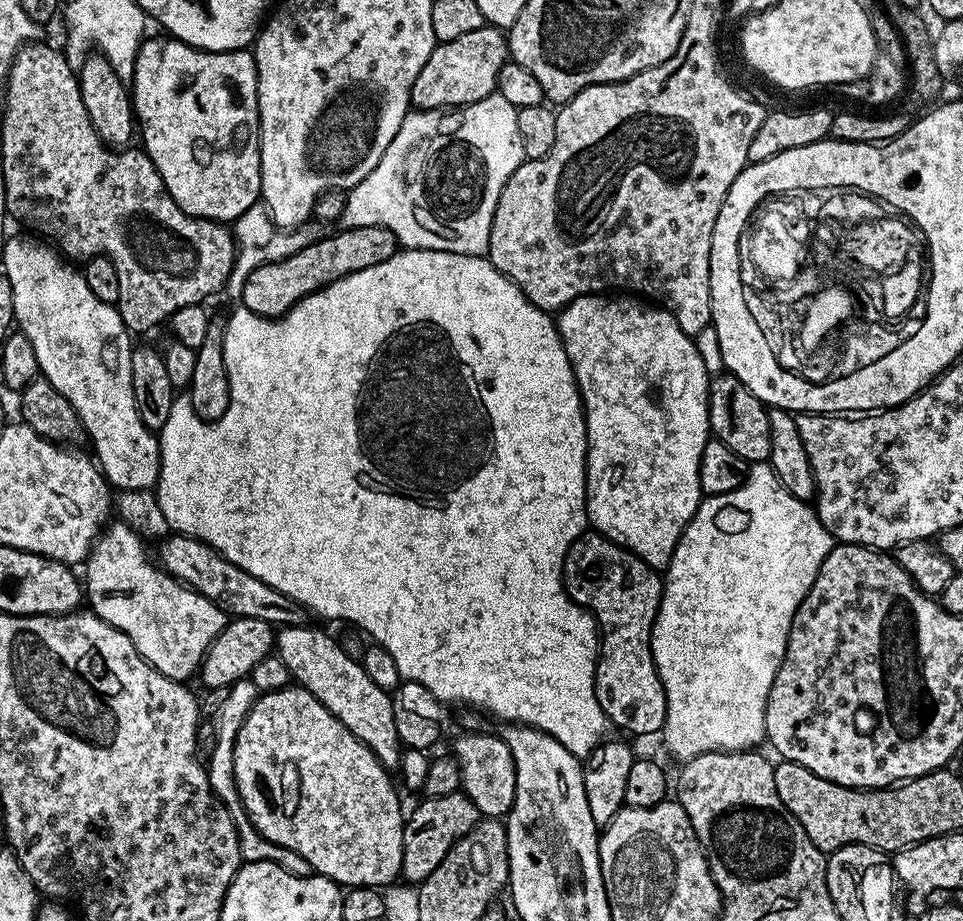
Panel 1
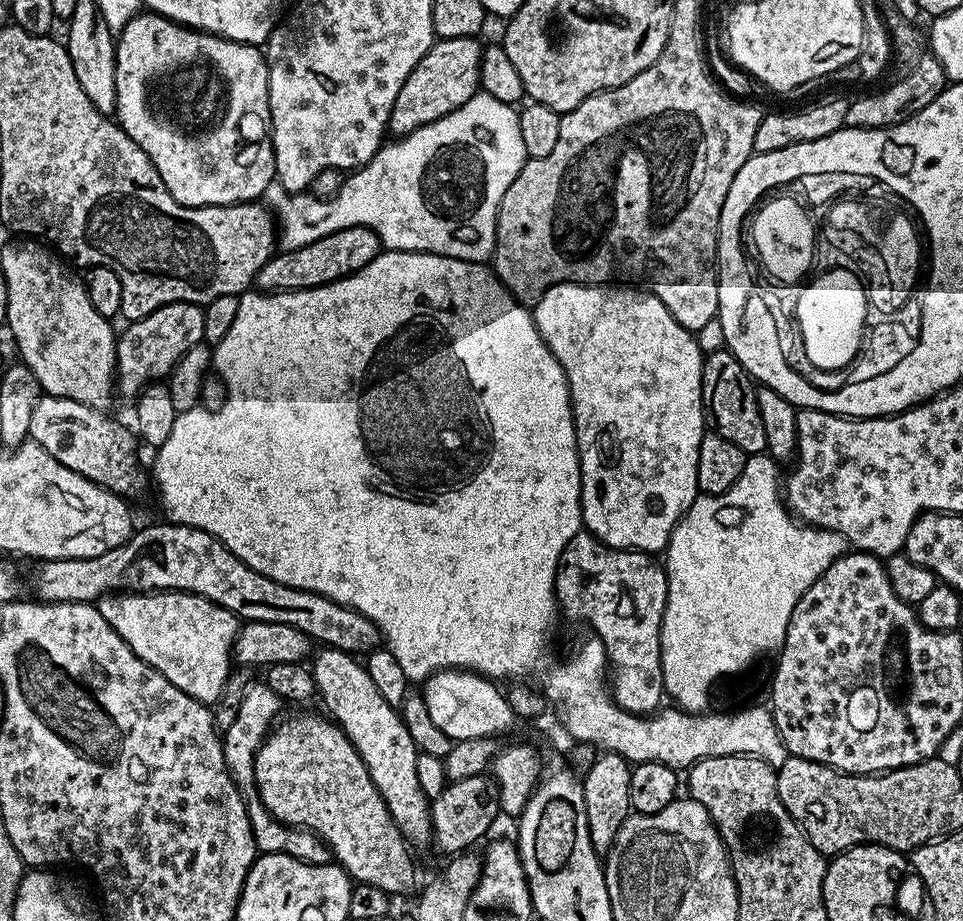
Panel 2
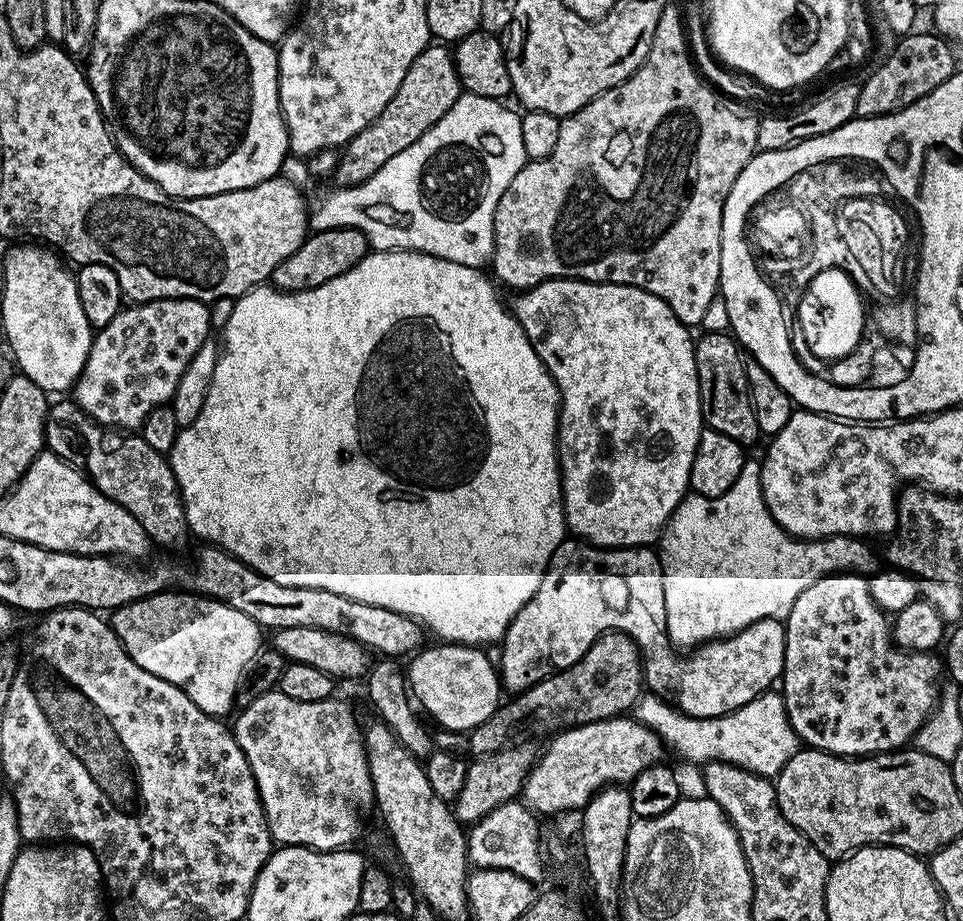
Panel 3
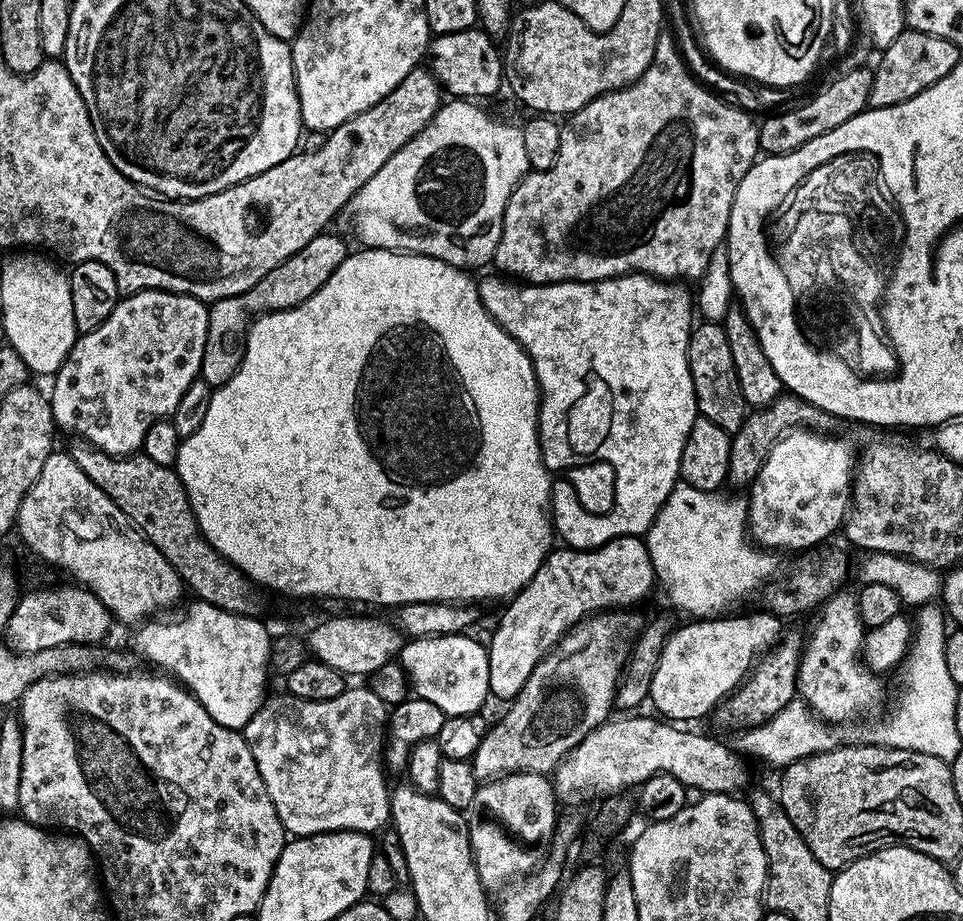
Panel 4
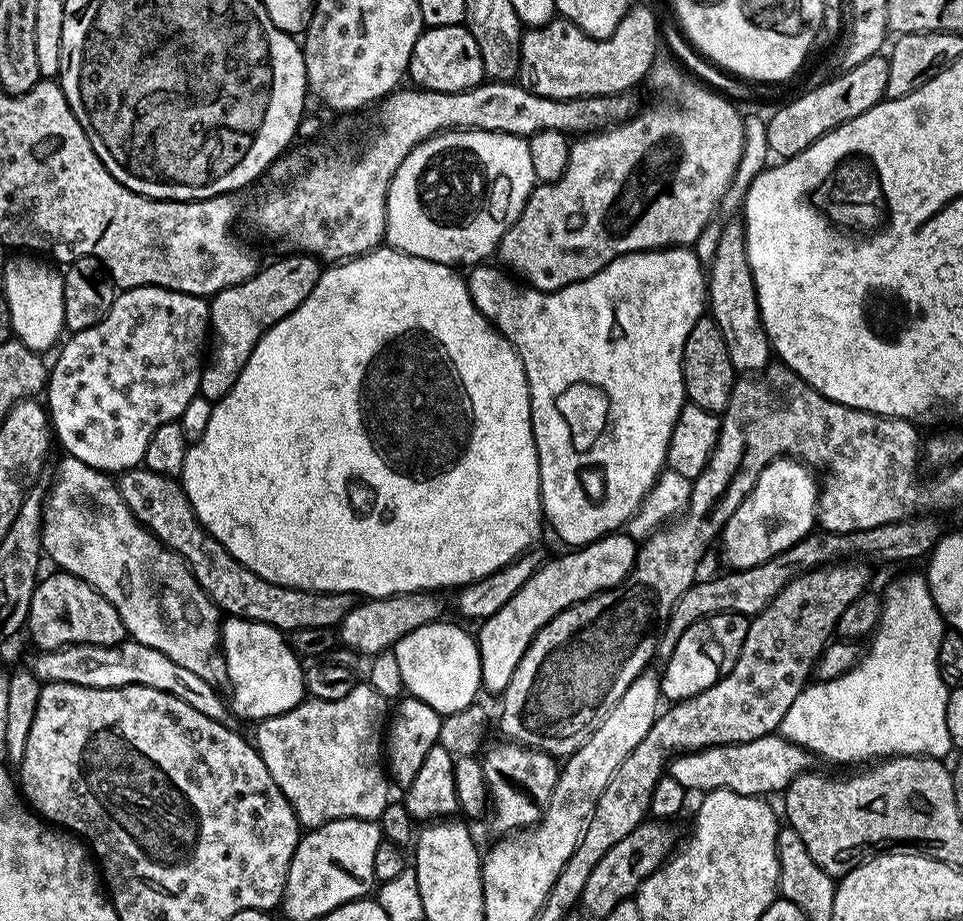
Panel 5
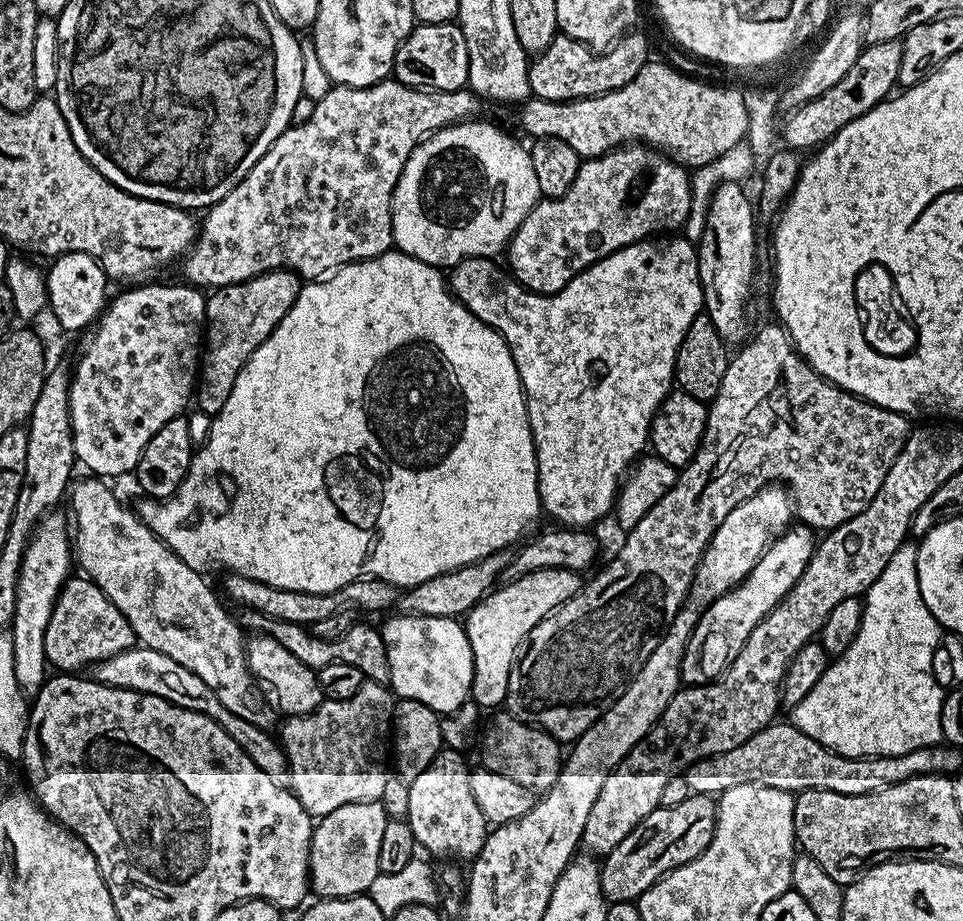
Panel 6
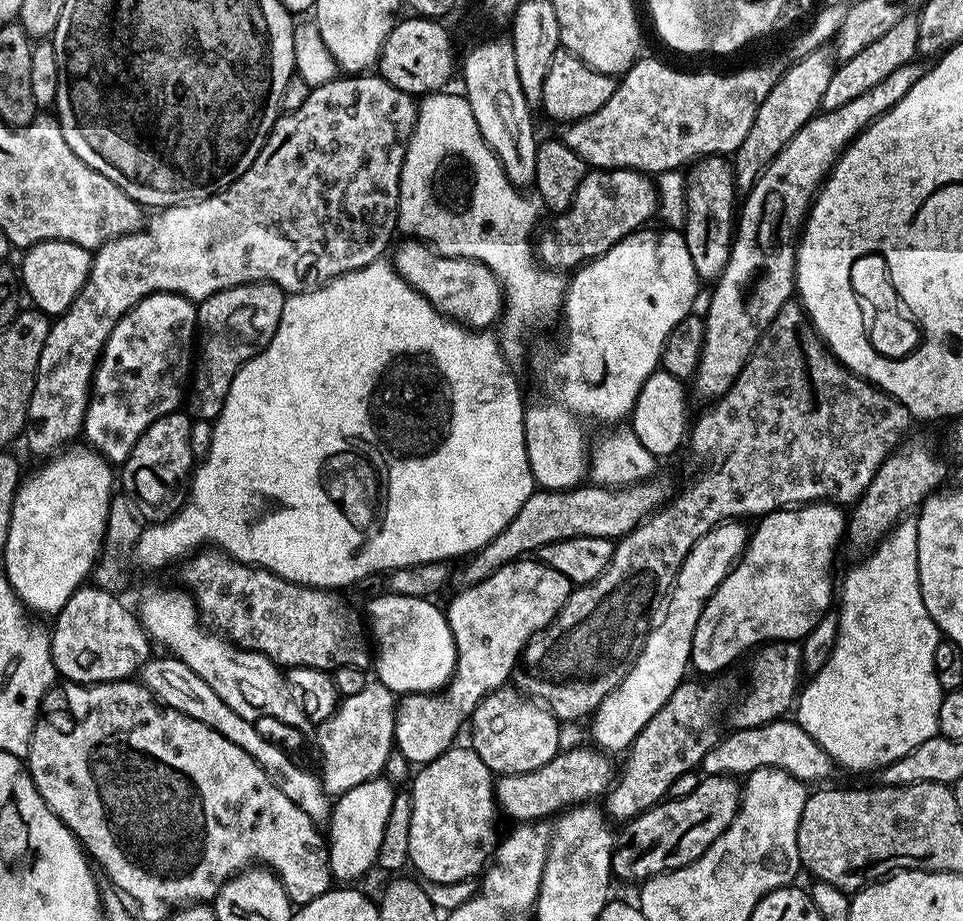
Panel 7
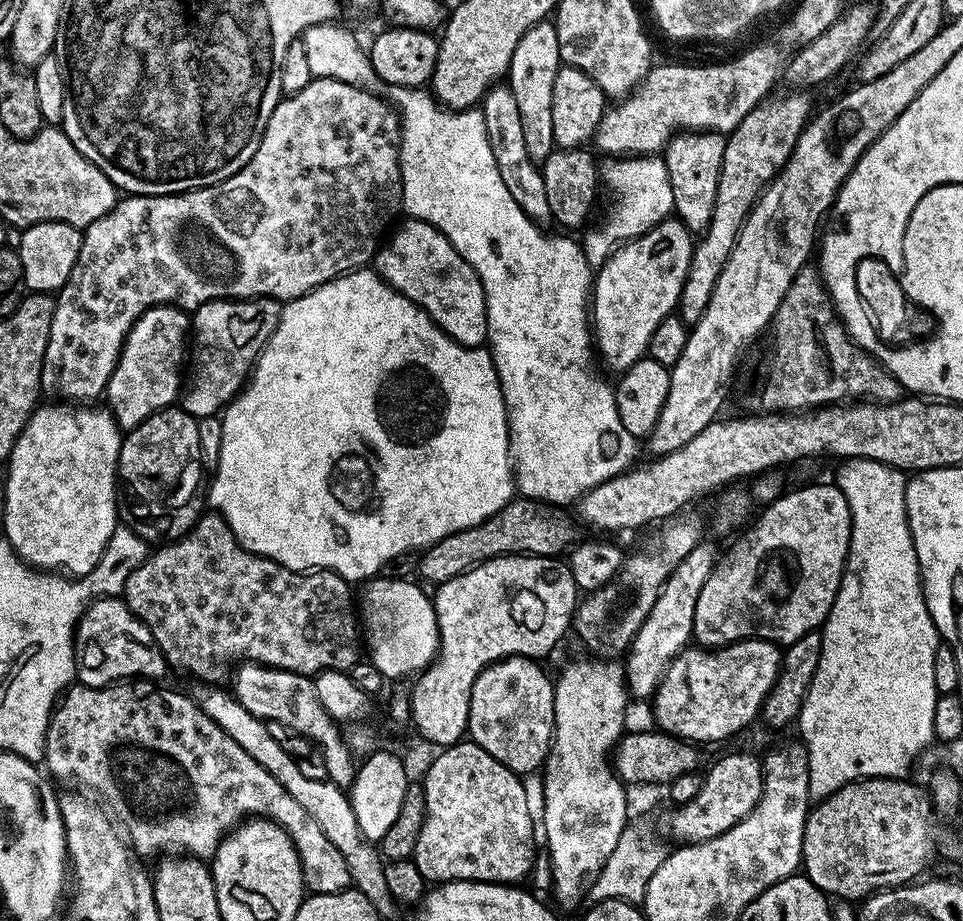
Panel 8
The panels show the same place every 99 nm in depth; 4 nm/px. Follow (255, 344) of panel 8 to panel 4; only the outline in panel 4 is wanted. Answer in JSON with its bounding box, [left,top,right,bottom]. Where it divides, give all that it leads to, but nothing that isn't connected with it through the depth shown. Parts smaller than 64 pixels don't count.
[199,234,350,390]

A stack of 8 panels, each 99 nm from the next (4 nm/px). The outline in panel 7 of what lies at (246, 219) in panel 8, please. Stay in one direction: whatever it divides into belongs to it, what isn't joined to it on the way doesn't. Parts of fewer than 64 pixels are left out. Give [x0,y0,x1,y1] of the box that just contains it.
[23,74,418,458]

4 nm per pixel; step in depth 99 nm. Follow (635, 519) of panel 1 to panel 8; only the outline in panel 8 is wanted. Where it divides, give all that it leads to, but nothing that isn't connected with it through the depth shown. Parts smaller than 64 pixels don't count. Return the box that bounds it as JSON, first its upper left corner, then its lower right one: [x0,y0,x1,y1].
[374,218,693,374]

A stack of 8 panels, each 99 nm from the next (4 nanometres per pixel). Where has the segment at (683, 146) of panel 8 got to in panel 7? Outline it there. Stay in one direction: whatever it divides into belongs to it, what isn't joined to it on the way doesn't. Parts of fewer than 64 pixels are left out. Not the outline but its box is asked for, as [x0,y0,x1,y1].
[682,155,738,281]

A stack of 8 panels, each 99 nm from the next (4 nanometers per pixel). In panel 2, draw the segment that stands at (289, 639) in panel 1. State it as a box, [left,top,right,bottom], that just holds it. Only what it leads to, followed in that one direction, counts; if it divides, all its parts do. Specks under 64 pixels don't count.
[310,646,433,846]

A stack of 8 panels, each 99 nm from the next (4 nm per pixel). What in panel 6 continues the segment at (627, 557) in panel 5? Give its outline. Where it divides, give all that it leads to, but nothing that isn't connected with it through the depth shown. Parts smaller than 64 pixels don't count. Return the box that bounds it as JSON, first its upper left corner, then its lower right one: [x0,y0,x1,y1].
[463,568,581,710]

